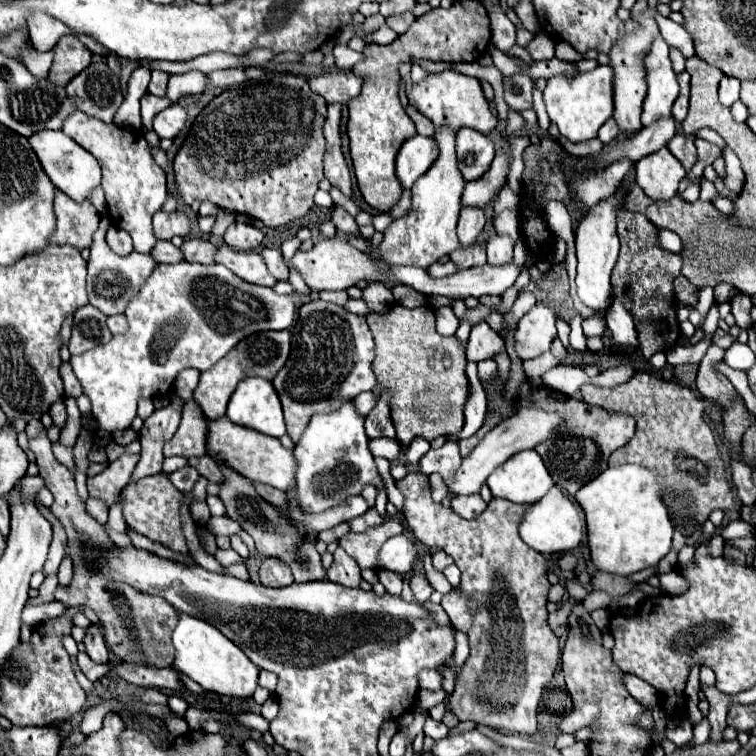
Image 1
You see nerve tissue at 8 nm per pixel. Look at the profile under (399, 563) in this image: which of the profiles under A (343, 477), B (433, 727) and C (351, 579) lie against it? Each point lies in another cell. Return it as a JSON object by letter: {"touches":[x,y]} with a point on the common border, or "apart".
{"A":"apart","B":"apart","C":"apart"}

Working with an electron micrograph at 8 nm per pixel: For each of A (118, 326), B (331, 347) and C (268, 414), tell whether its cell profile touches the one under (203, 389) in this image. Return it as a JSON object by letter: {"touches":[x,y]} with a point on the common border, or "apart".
{"A":"apart","B":{"touches":[288,356]},"C":{"touches":[239,383]}}

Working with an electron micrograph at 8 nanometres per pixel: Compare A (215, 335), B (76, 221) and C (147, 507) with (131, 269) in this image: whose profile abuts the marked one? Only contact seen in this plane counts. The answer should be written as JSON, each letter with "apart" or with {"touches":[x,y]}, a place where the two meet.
{"A":{"touches":[139,288]},"B":{"touches":[95,232]},"C":"apart"}

